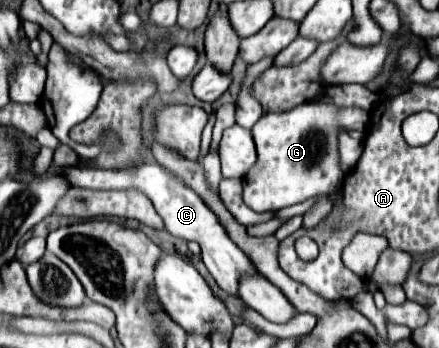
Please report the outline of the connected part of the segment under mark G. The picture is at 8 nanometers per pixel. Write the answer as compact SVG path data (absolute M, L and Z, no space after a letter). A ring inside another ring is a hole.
M303 102L303 106L295 106L295 110L263 114L251 128L257 146L257 162L243 178L243 202L255 212L265 212L291 206L287 196L315 198L331 194L343 180L337 152L339 130L365 130L367 120L367 110L339 110L331 104L317 102Z

